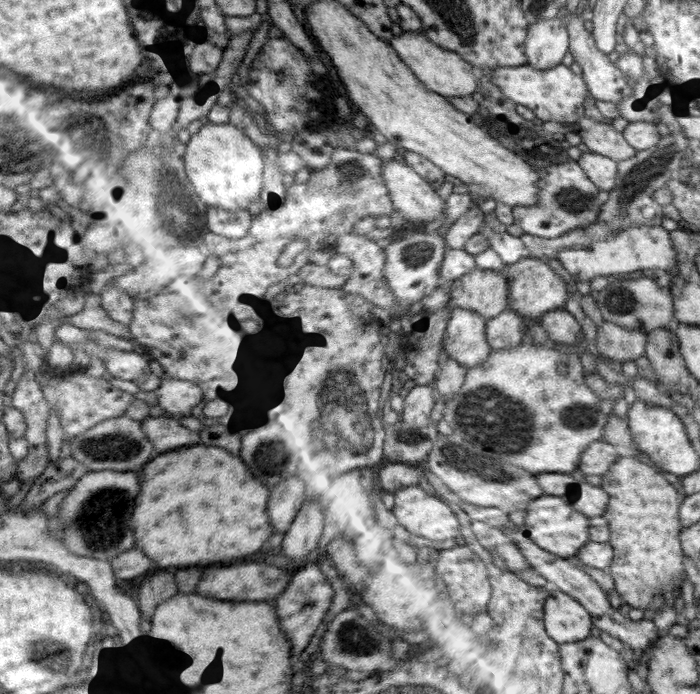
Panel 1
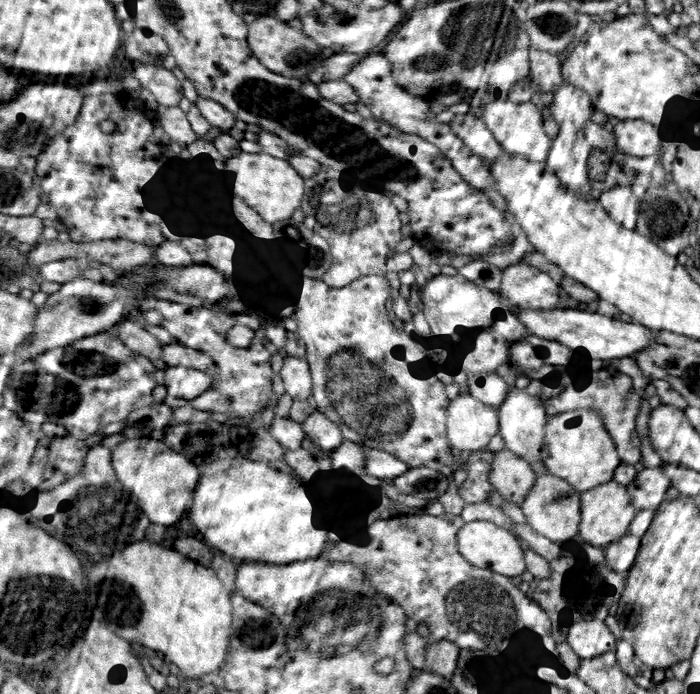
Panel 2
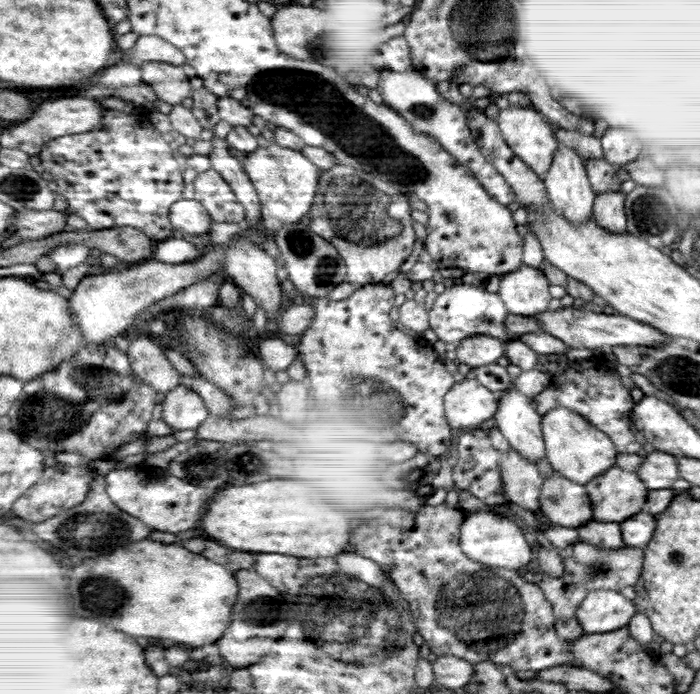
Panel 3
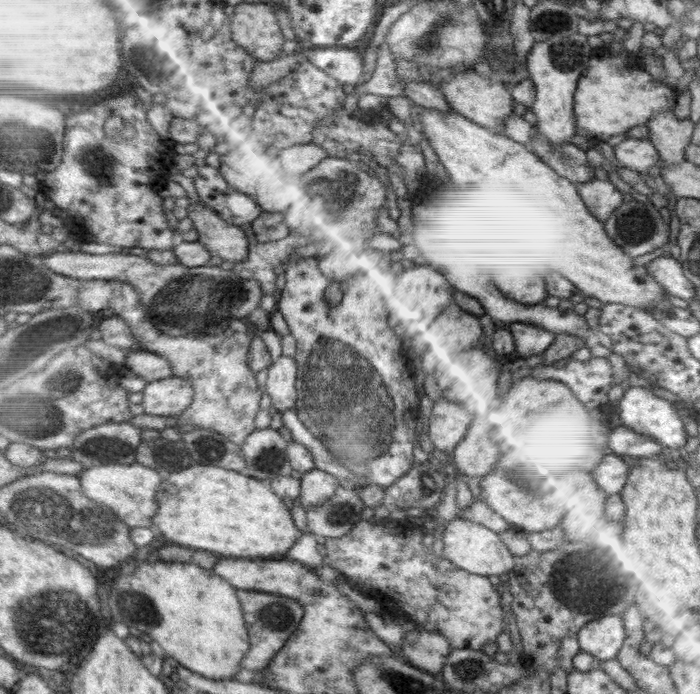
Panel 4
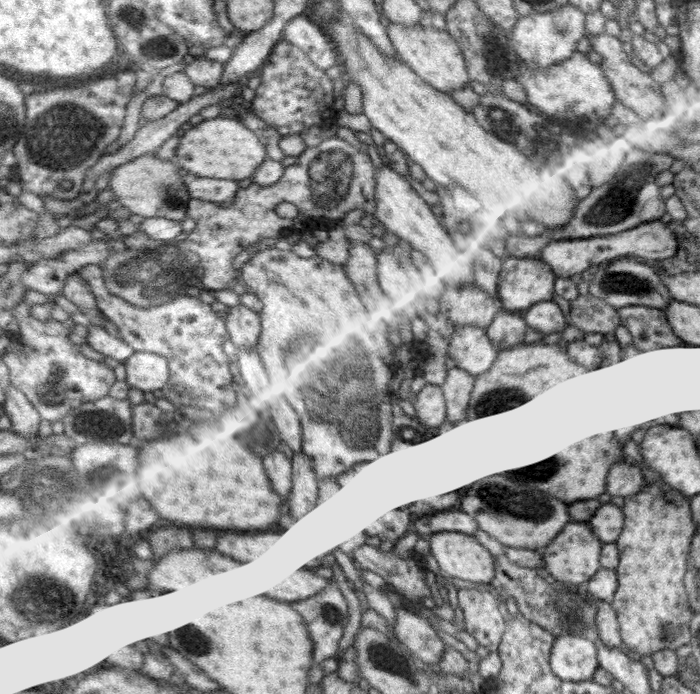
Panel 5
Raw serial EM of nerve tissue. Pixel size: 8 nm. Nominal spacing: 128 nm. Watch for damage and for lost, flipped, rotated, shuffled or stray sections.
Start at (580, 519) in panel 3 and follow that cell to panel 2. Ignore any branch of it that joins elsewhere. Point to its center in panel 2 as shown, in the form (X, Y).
(551, 509)

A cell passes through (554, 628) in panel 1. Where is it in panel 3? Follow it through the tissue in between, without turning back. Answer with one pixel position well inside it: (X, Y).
(598, 612)

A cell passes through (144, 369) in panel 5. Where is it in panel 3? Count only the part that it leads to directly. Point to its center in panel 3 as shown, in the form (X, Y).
(182, 409)

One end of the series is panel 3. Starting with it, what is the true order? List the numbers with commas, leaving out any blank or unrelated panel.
3, 2, 4, 5, 1

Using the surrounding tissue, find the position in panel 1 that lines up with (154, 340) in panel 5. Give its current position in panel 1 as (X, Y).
(195, 367)

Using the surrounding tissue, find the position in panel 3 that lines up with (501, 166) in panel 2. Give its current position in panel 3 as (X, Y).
(501, 168)

